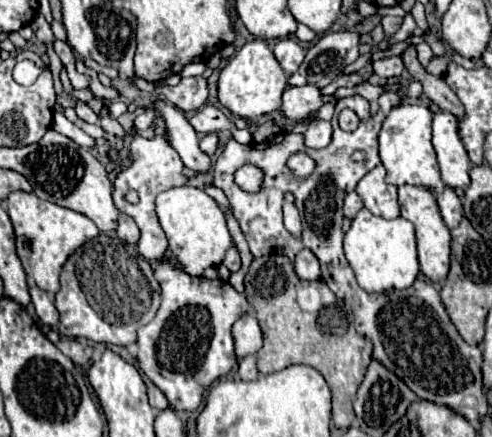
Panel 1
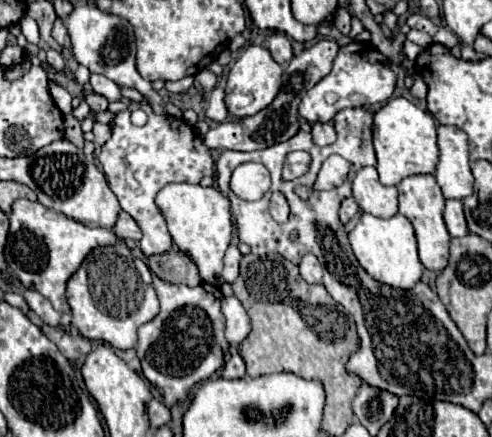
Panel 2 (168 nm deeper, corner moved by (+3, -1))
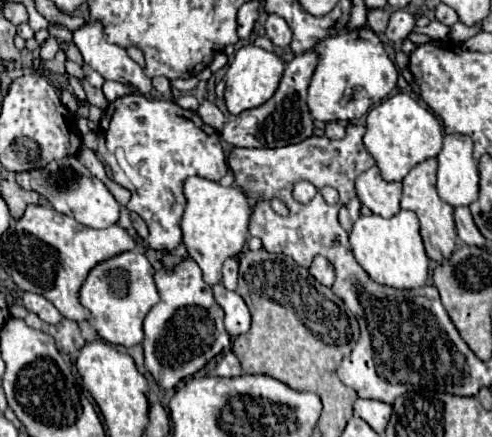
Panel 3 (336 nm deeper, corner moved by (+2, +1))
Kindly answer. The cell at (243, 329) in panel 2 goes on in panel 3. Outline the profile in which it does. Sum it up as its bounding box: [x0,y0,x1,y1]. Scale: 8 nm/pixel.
[213,284,251,338]

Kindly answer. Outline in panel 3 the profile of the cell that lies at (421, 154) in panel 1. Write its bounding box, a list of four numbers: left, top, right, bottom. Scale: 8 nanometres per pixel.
[363,92,443,182]

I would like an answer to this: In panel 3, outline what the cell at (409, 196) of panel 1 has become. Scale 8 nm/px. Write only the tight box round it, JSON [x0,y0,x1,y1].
[401,158,455,262]

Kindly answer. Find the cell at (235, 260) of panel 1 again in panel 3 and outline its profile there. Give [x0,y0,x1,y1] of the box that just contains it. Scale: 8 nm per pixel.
[223,258,239,290]

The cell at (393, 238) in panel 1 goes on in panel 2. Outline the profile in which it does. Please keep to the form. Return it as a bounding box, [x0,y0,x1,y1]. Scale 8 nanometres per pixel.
[348,212,424,290]

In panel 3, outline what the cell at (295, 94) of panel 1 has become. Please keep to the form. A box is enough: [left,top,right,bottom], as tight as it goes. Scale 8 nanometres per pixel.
[307,26,397,122]

